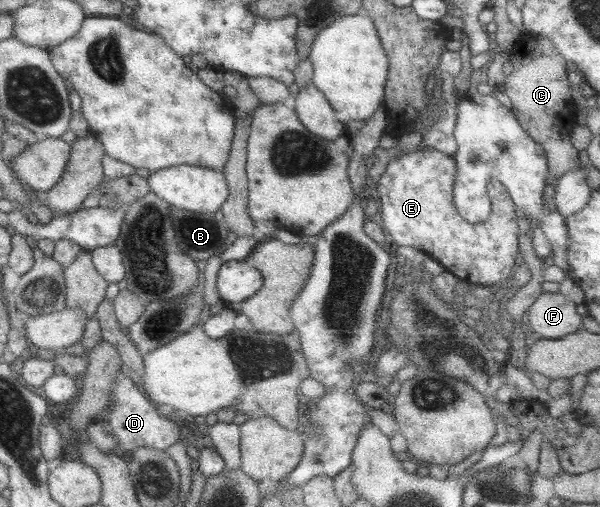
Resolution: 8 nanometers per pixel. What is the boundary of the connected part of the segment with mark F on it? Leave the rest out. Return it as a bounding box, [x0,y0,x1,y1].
[526,293,583,339]

